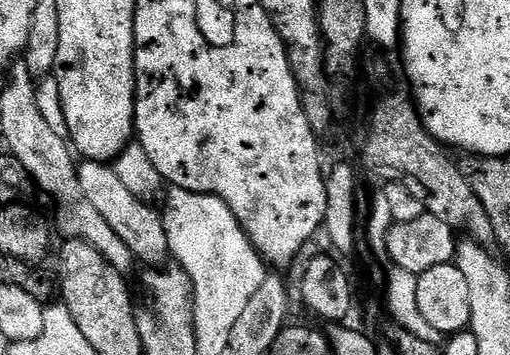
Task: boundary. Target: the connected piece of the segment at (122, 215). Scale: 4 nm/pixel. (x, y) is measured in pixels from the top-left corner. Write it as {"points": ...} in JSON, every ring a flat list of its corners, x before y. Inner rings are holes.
{"points":[[84,160,79,165,78,182,82,186,82,194,110,222,110,230,130,246,132,255,136,257,141,265,160,266,169,259,168,239,166,238,166,226,164,217,159,211,156,212,141,197,134,195,130,190,126,190,124,183,118,178,118,174,112,166,98,160],[161,263,161,264,160,264]]}

